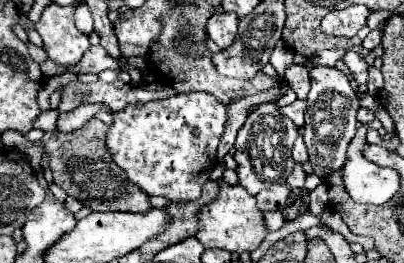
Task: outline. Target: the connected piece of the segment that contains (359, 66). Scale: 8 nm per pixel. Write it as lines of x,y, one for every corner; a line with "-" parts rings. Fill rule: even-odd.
348,50
348,52
346,52
344,62
348,64
350,72
354,72
354,74
360,74
360,72
366,72
366,70
368,70
366,60
362,60
362,58
360,58
356,52
352,52
352,50

